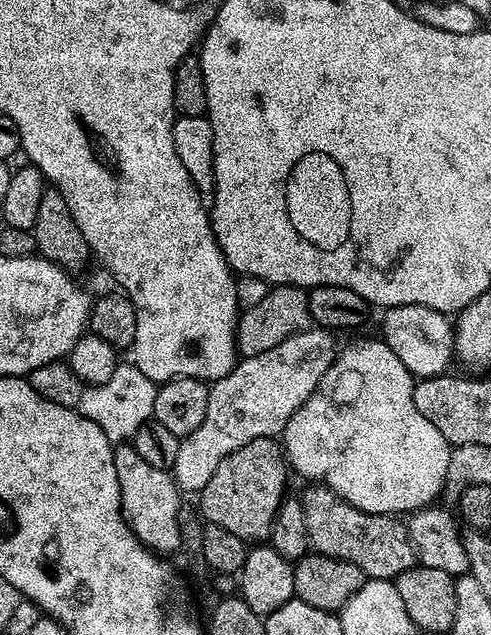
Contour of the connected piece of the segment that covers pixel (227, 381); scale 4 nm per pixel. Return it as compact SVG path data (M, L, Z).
M312 327L277 343L277 347L269 347L269 351L261 351L261 355L243 357L235 368L229 371L229 375L225 375L208 388L209 407L205 411L205 423L201 423L197 431L193 431L179 442L173 476L175 484L184 494L202 493L205 483L213 479L213 471L221 467L221 459L245 447L245 443L253 443L253 439L258 437L278 438L282 434L291 416L311 398L325 371L335 360L337 350L335 350L335 341L331 337L334 336L328 330Z

